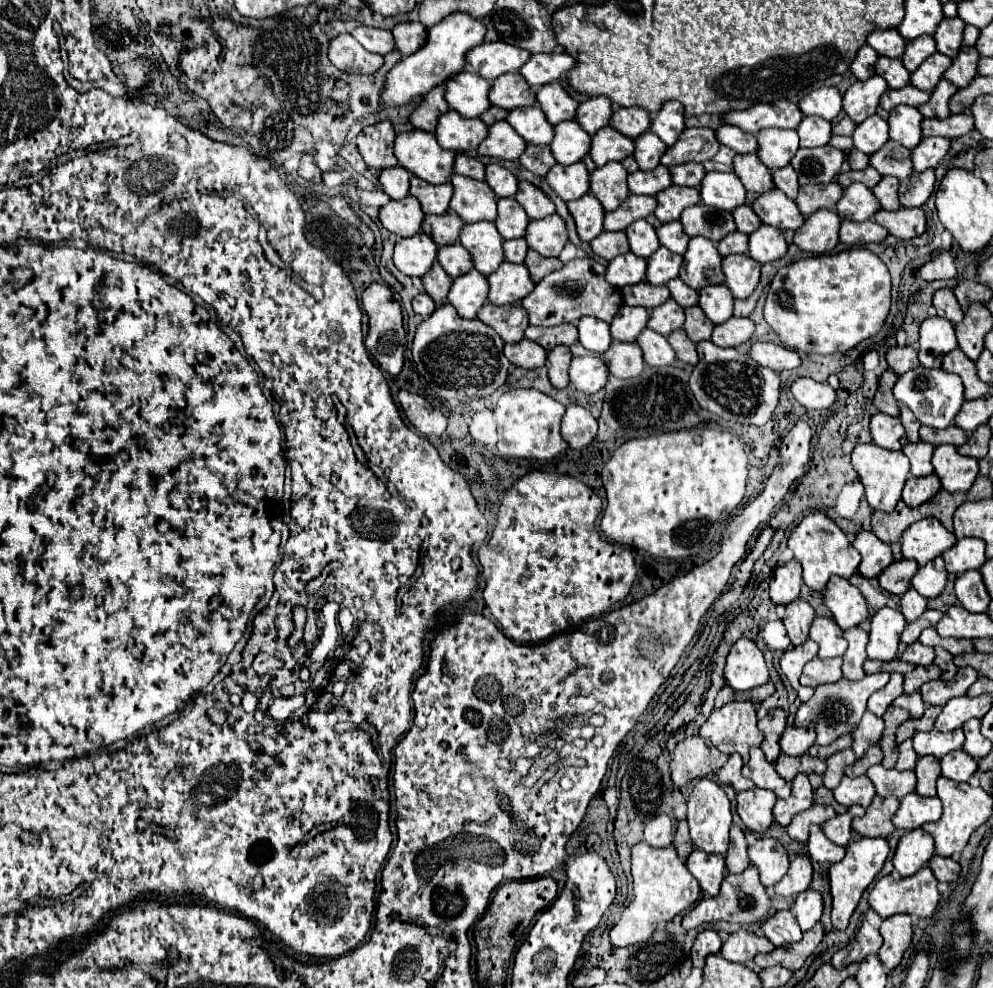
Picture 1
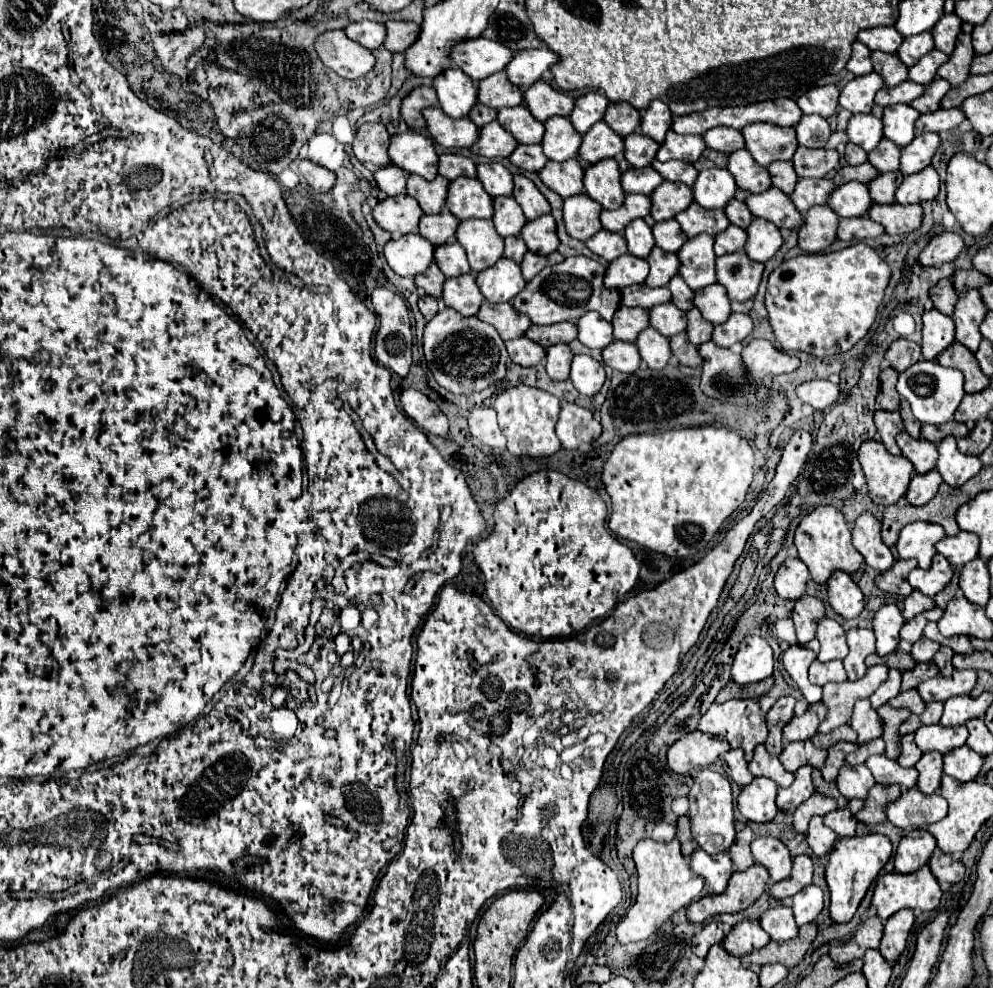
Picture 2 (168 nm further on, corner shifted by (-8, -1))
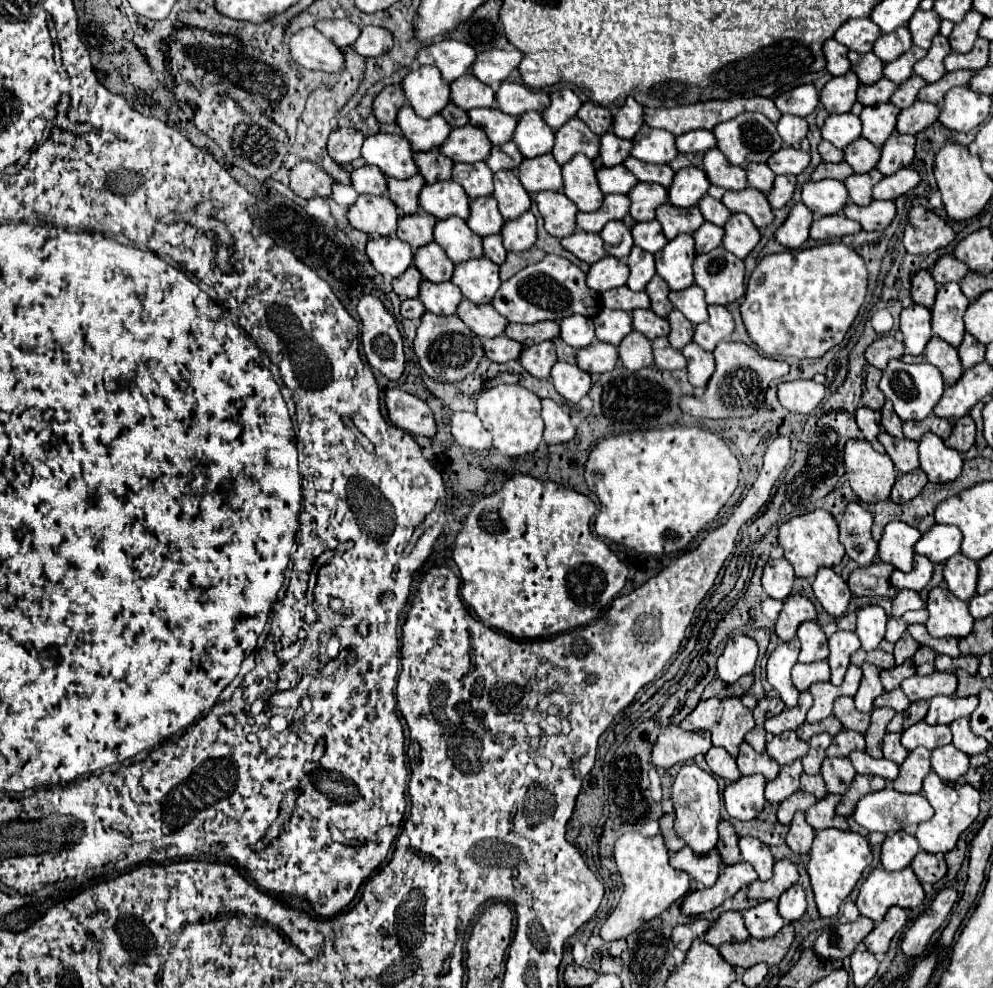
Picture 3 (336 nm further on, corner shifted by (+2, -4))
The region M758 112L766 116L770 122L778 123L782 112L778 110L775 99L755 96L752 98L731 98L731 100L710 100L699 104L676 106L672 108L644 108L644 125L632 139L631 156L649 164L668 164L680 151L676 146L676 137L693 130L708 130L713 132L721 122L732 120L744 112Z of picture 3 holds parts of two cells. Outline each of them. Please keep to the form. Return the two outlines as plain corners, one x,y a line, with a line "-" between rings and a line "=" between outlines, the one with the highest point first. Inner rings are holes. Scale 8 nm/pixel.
755,96
752,98
731,98
731,100
710,100
699,104
689,104
687,106
676,106
672,108
644,108
643,120
652,128
667,130
675,137
682,136
686,132
693,130
708,130
713,132
715,126
721,122
732,120
735,116
744,112
758,112
766,116
770,122
778,123
782,117
782,112
778,110
775,99
=
646,123
639,128
632,143
631,156
649,164
668,164
680,154
674,135

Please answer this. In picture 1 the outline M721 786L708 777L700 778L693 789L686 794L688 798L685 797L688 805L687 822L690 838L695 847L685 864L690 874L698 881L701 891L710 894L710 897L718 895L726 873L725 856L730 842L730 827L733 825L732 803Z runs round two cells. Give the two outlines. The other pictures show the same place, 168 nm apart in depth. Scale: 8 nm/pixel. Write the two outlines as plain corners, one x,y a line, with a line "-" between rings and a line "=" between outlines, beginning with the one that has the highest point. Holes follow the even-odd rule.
700,778
696,785
685,797
688,805
687,822
690,829
690,838
694,847
710,854
726,856
729,847
729,831
733,825
732,803
728,799
722,785
710,780
710,778
=
695,848
685,864
690,874
698,881
701,891
710,894
710,897
718,895
726,873
725,856

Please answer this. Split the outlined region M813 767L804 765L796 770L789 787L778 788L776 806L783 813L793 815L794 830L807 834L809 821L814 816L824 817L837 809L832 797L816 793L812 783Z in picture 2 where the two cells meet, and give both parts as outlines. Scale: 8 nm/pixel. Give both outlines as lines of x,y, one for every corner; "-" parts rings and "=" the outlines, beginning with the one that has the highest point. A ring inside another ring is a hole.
804,765
798,768
793,774
794,781
789,787
778,788
776,797
778,810
781,810
785,814
789,813
793,815
798,805
804,803
806,799
810,798
815,793
811,776
812,771
812,766
=
814,793
804,803
798,805
793,813
794,830
800,834
807,834
809,821
814,816
824,817
827,813
837,809
836,801
832,797

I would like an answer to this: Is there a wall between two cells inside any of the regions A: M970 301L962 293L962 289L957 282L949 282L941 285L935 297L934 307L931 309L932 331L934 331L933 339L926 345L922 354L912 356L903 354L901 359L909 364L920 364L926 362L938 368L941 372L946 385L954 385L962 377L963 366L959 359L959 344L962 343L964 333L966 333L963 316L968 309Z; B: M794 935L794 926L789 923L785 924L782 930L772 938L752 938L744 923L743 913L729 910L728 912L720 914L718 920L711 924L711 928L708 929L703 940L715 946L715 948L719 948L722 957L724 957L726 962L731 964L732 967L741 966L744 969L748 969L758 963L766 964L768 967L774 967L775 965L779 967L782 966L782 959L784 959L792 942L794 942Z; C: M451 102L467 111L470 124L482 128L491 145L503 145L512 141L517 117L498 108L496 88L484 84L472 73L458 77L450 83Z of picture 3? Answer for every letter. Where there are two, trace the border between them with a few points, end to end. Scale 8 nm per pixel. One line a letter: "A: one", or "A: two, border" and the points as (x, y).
A: two, border (934, 335), (941, 337), (956, 348)
B: two, border (750, 937), (735, 943), (722, 943), (718, 947)
C: two, border (495, 106), (473, 107), (467, 111)

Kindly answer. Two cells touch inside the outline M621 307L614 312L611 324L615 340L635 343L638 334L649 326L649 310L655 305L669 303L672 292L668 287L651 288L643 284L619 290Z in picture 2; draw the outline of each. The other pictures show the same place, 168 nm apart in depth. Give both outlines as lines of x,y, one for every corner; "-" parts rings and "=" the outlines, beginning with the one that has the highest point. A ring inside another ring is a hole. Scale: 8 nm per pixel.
643,284
630,285
619,290
621,295
621,305
626,307
642,307
650,310
655,305
669,303
672,300
672,292
668,287
651,288
=
621,305
611,321
615,340
635,343
638,334
649,326
649,310

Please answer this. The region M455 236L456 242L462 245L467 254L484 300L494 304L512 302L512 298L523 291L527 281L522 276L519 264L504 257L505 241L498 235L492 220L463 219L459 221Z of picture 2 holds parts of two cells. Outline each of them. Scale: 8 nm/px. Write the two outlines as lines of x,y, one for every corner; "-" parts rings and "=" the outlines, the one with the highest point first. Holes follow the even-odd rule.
463,219
456,228
456,242
462,245
472,272
480,272
504,256
505,241
492,220
=
504,256
495,265
474,274
484,300
494,304
512,302
527,284
519,264

